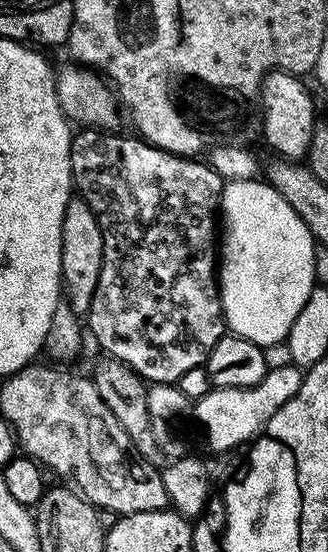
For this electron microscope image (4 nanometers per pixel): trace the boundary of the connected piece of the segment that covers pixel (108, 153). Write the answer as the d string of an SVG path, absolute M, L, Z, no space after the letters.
M82 127L70 139L70 171L73 184L80 192L81 200L92 207L96 219L100 223L100 231L104 235L104 259L100 267L100 283L96 283L96 295L92 295L88 314L88 333L98 340L103 354L113 360L123 362L139 374L143 381L153 384L173 385L184 375L184 371L192 371L192 367L205 366L212 347L227 332L226 317L222 314L222 295L216 276L216 214L222 200L222 176L209 163L188 157L177 157L163 149L149 145L137 136L121 137L118 131L103 131L98 127Z

